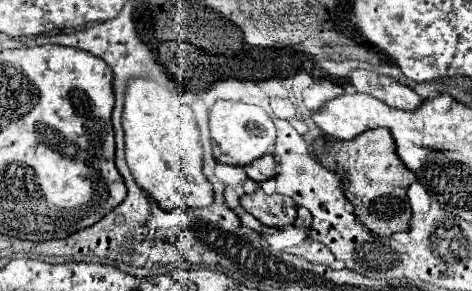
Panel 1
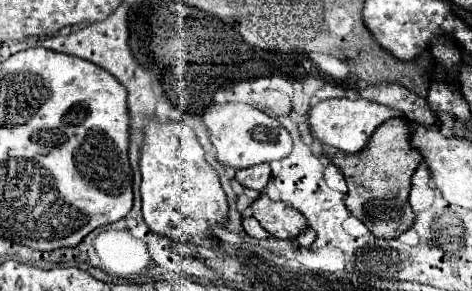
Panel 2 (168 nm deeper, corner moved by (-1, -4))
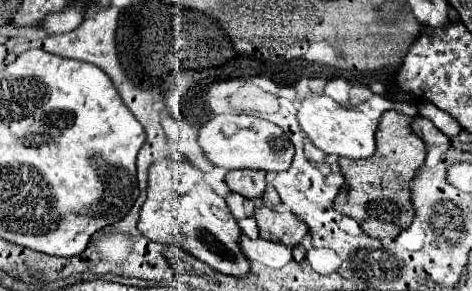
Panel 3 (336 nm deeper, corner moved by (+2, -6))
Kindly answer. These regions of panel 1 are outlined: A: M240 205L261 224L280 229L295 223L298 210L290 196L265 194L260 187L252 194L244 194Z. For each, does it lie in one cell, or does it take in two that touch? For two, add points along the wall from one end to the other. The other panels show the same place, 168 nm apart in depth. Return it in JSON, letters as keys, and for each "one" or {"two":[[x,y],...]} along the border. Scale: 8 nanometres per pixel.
{"A":"one"}

